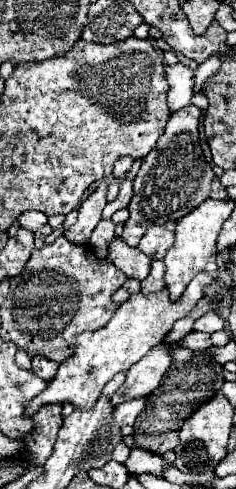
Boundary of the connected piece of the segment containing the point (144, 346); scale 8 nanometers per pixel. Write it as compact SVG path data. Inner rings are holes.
M206 272L194 276L178 302L170 302L166 290L148 296L144 294L130 296L130 300L126 300L118 308L118 312L114 312L114 316L104 328L74 336L74 354L60 364L54 380L46 386L44 392L40 392L38 396L34 396L34 400L30 400L22 416L32 418L46 404L72 402L74 408L92 408L94 402L100 398L104 384L112 380L114 374L126 372L132 364L136 364L142 356L146 356L146 352L150 352L150 348L154 348L154 344L158 344L158 340L162 340L172 330L172 324L178 318L184 318L196 306L196 302L202 298L202 290L208 284L210 276Z

